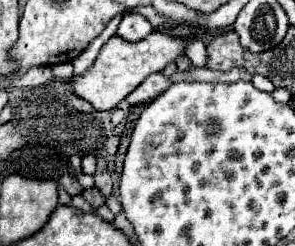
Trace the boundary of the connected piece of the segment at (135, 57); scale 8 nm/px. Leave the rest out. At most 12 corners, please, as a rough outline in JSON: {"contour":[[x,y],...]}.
{"contour":[[112,36],[72,80],[96,110],[112,110],[192,40]]}

